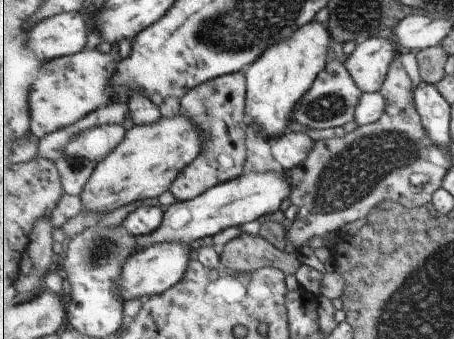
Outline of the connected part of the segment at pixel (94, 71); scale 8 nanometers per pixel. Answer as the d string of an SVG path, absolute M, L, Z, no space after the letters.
M103 46L93 51L57 57L42 64L29 95L32 132L40 139L56 130L71 126L98 108L107 106L112 98L112 76L121 59Z

